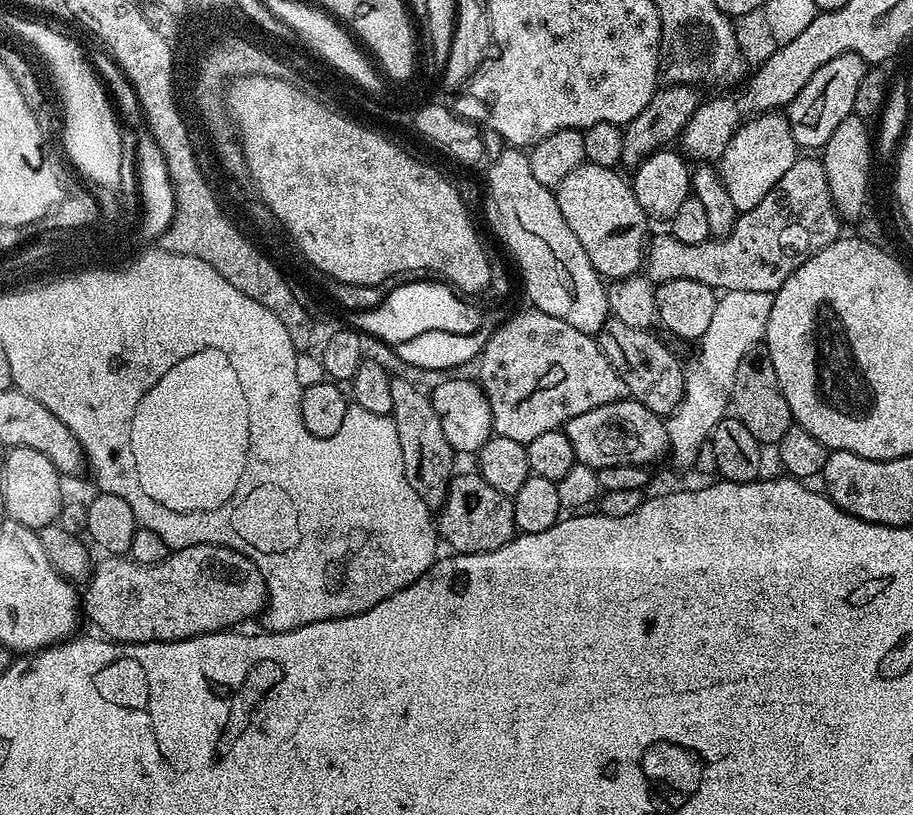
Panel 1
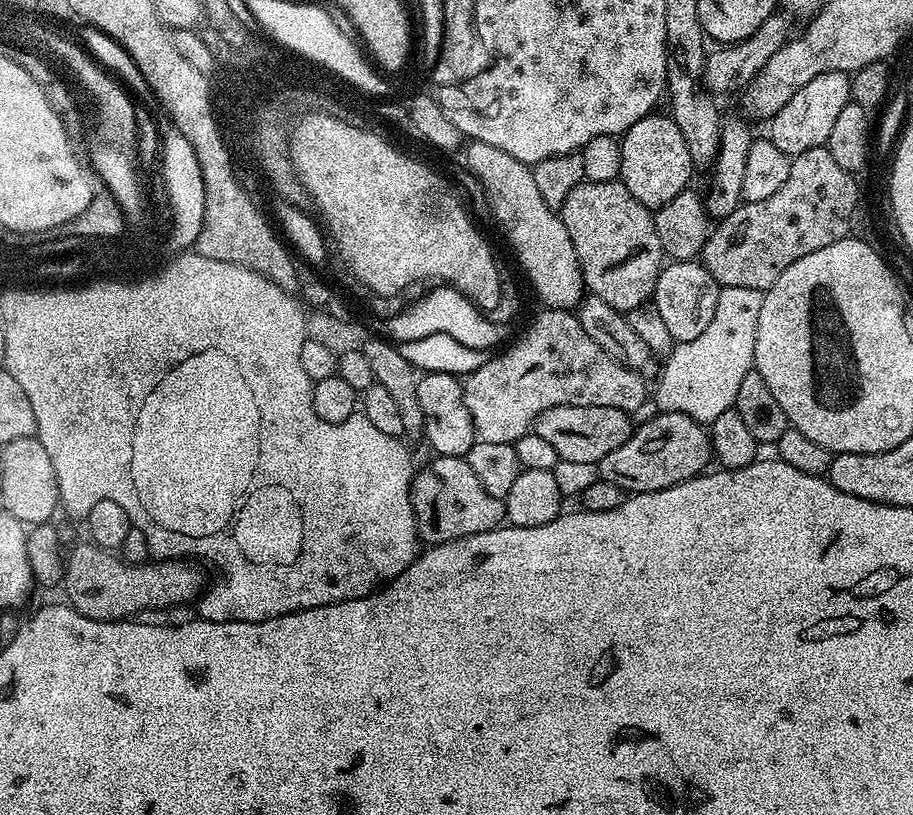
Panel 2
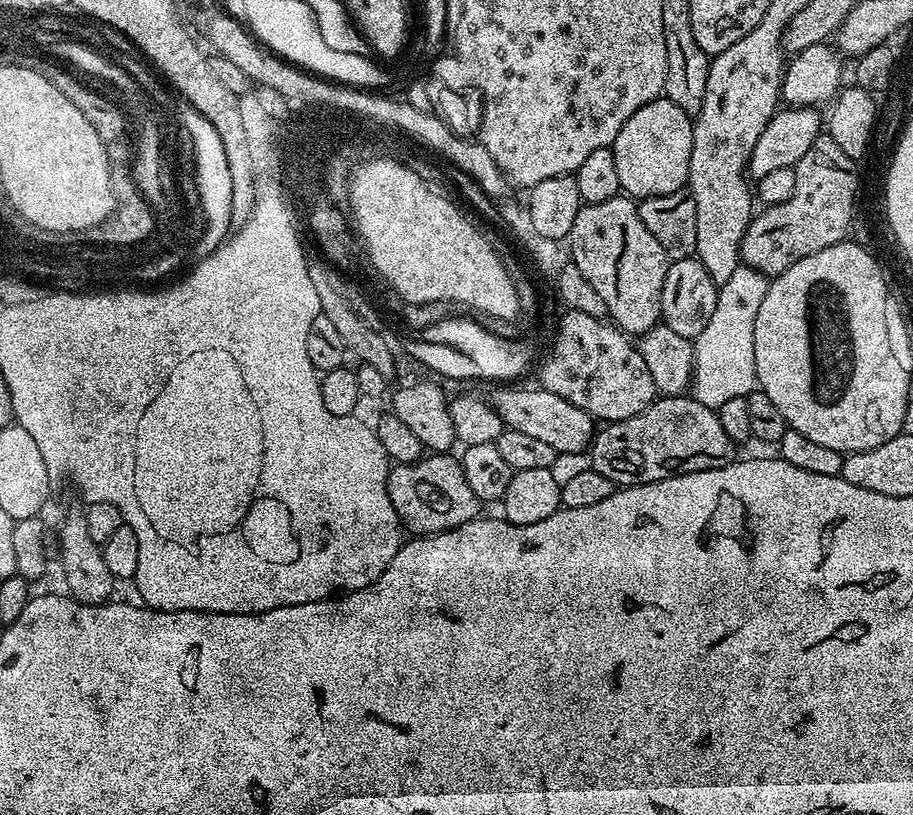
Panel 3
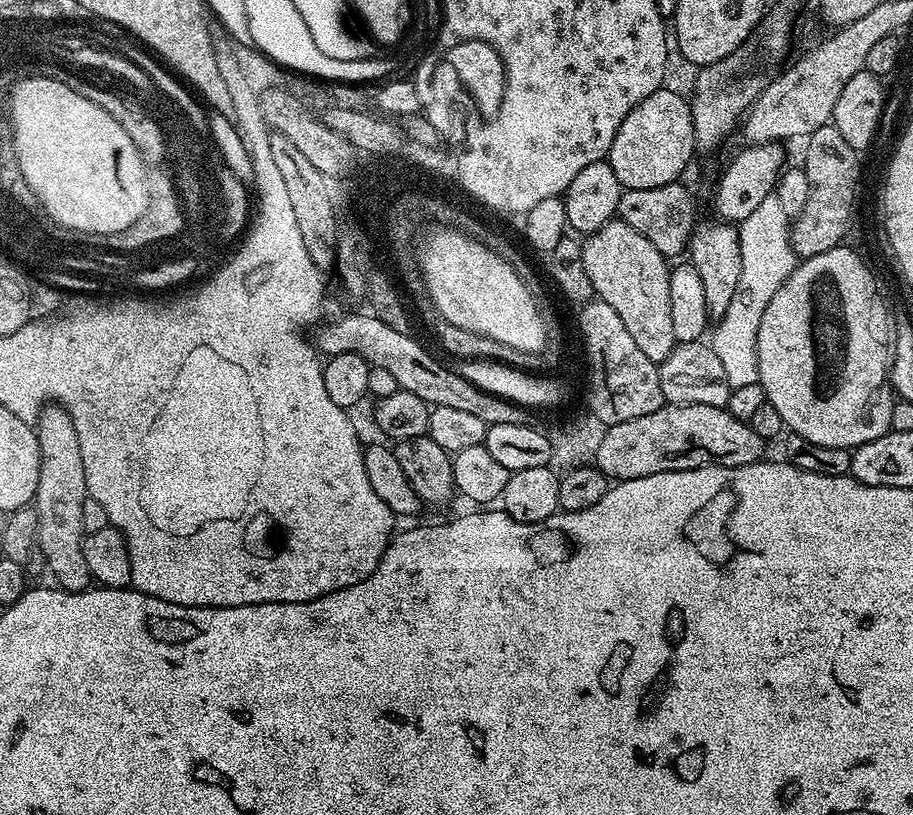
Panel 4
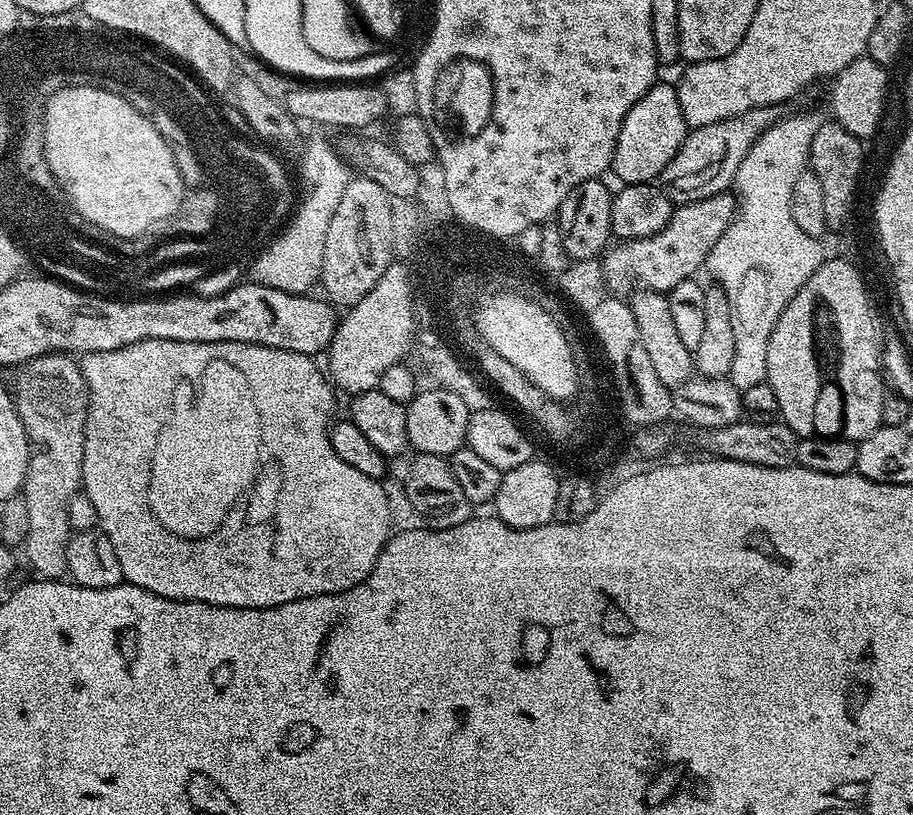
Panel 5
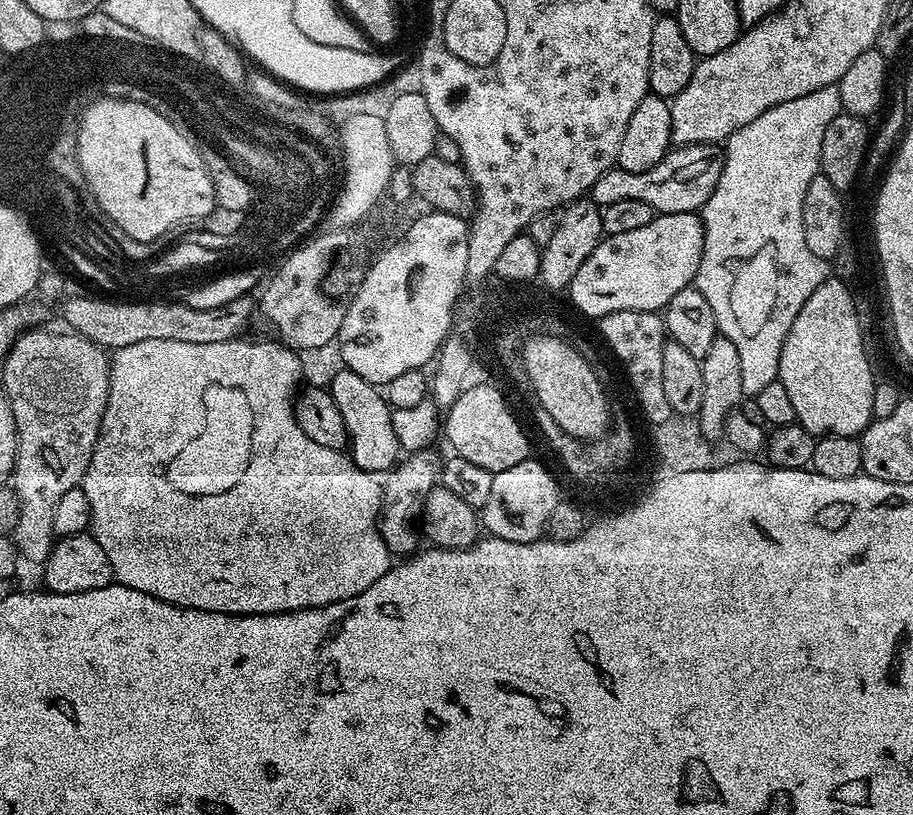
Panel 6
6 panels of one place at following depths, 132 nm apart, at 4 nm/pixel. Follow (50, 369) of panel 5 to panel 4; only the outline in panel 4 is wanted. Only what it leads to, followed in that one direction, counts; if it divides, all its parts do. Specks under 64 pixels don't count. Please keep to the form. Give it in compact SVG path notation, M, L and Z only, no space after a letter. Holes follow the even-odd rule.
M52 402L41 407L40 416L34 425L38 438L38 450L40 451L40 469L38 470L38 490L34 507L38 518L38 534L36 542L38 552L44 555L48 568L57 585L66 592L83 592L89 587L92 575L86 566L84 557L85 531L82 526L82 502L89 499L86 486L86 470L82 470L82 449L78 447L78 434L74 434L74 422L70 422L70 414L59 404Z

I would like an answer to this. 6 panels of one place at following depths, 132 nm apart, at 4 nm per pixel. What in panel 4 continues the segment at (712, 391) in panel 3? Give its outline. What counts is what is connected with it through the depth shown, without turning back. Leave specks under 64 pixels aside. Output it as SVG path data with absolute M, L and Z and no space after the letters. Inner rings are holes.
M773 194L750 214L750 218L739 221L740 245L742 246L742 278L738 278L738 290L734 290L734 302L726 314L711 329L710 345L718 354L726 370L726 378L732 389L750 386L760 379L758 374L758 326L762 326L762 314L770 306L770 298L778 294L778 286L790 278L798 263L796 252L792 249L790 220L778 206L778 198Z

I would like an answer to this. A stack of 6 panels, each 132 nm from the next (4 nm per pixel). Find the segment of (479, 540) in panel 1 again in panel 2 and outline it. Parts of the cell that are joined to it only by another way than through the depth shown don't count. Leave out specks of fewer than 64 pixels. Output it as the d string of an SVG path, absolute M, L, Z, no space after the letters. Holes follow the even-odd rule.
M436 456L412 478L412 505L416 529L425 545L445 544L458 538L489 532L505 519L504 502L494 498L478 482L474 470L462 456Z

